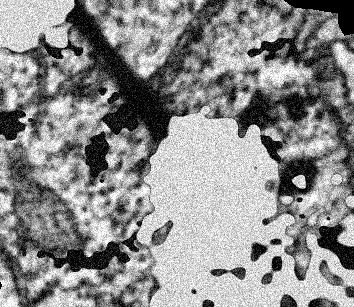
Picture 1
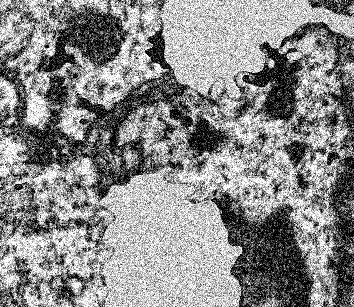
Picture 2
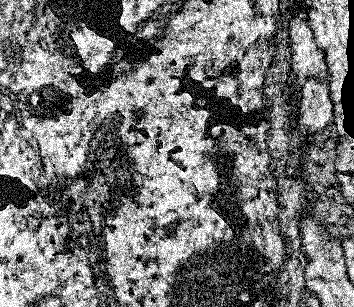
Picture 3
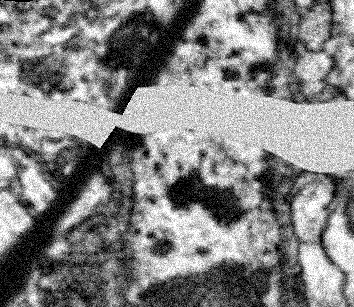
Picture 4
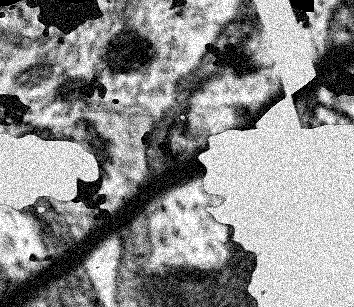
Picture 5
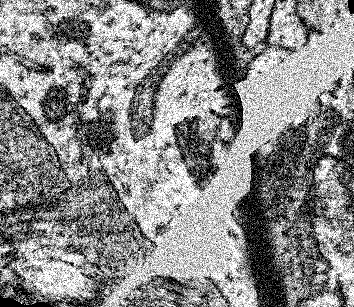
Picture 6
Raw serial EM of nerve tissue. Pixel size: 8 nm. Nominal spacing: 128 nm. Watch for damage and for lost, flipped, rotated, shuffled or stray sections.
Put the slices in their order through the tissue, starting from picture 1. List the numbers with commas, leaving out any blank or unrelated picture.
1, 2, 3, 4, 5, 6

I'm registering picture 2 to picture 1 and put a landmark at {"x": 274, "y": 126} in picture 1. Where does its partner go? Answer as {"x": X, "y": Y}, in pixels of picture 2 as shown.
{"x": 309, "y": 103}

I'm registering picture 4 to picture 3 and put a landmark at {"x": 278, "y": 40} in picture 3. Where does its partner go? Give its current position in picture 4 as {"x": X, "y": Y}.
{"x": 283, "y": 63}

